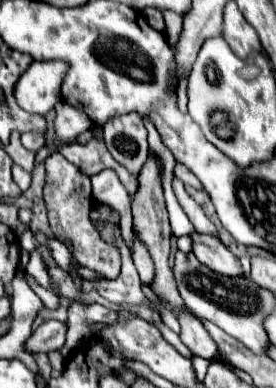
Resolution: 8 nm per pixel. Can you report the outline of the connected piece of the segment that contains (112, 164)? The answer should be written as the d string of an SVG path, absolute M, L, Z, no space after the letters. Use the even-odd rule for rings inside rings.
M94 139L86 145L80 143L70 143L70 145L62 145L58 149L58 153L62 153L70 163L74 163L80 171L89 176L98 174L104 169L112 169L116 171L120 183L126 187L128 193L132 193L132 189L138 189L136 185L136 177L130 175L120 163L117 163L110 155L104 139Z

